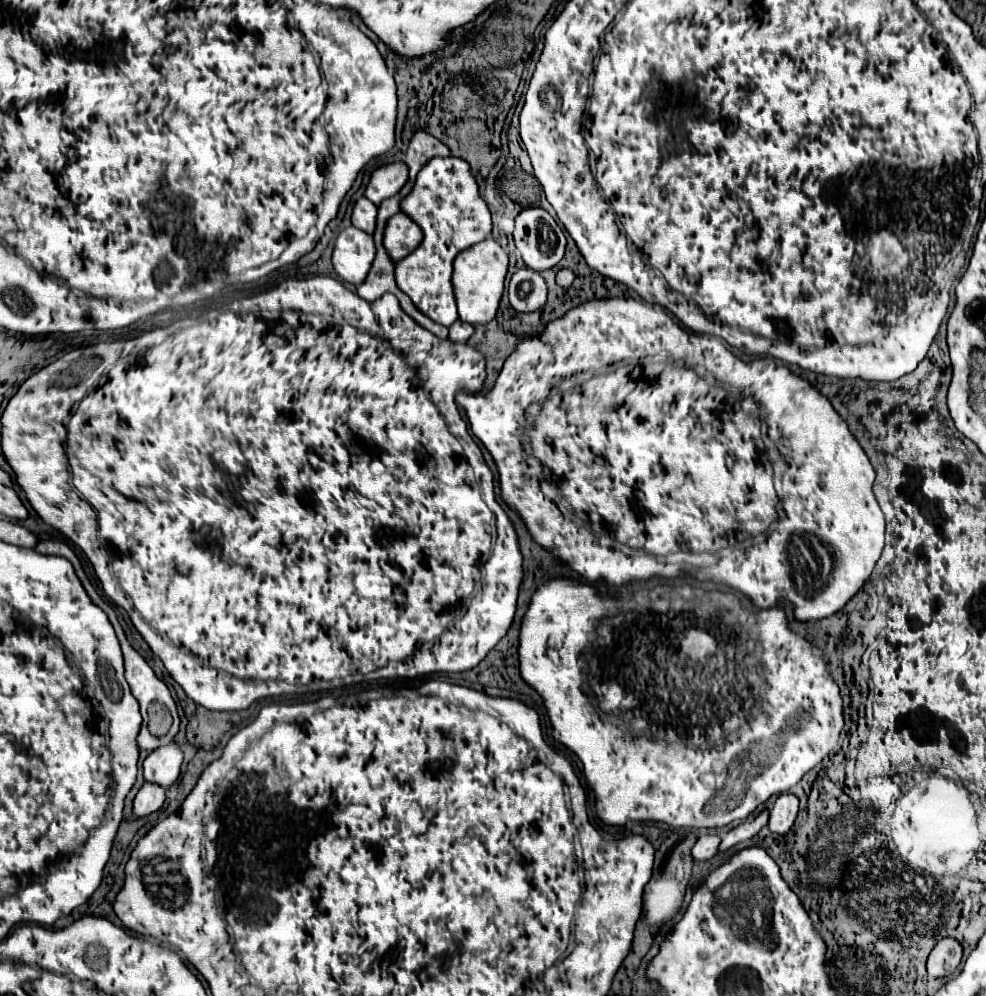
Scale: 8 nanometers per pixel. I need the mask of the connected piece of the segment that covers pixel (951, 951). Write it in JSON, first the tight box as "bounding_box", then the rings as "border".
{"bounding_box":[928,939,962,979],"border":[[[940,939],[928,957],[928,975],[948,979],[962,959],[962,947],[956,939]]]}

